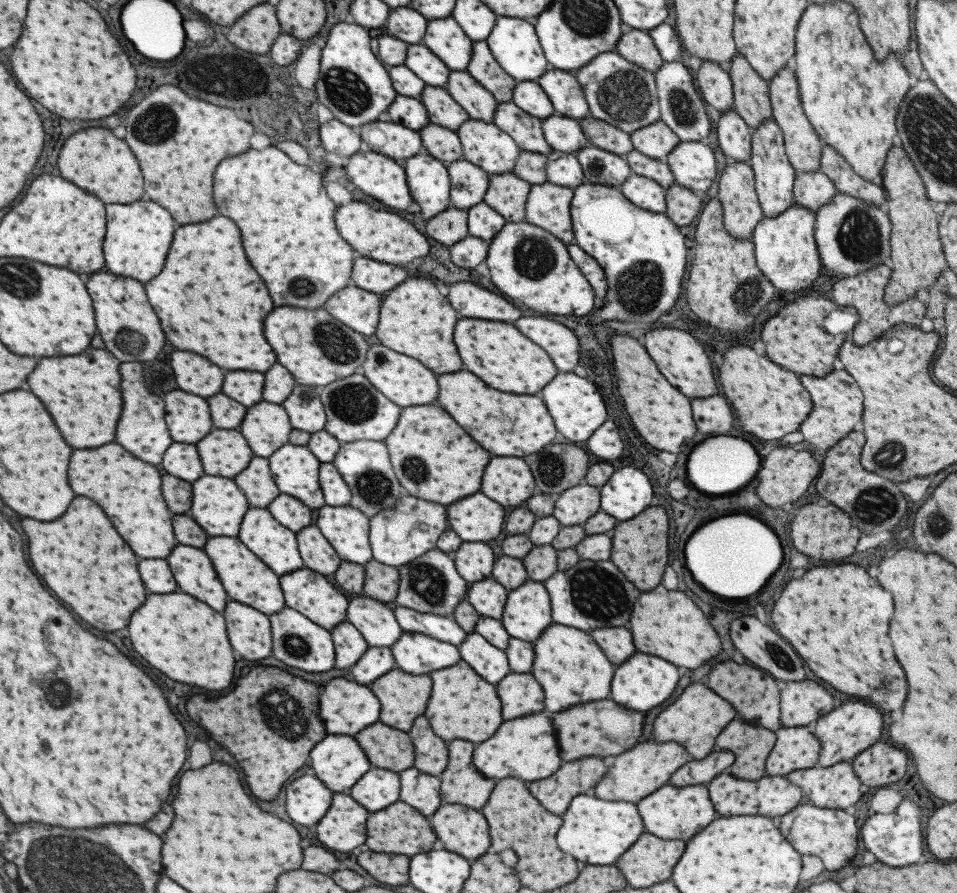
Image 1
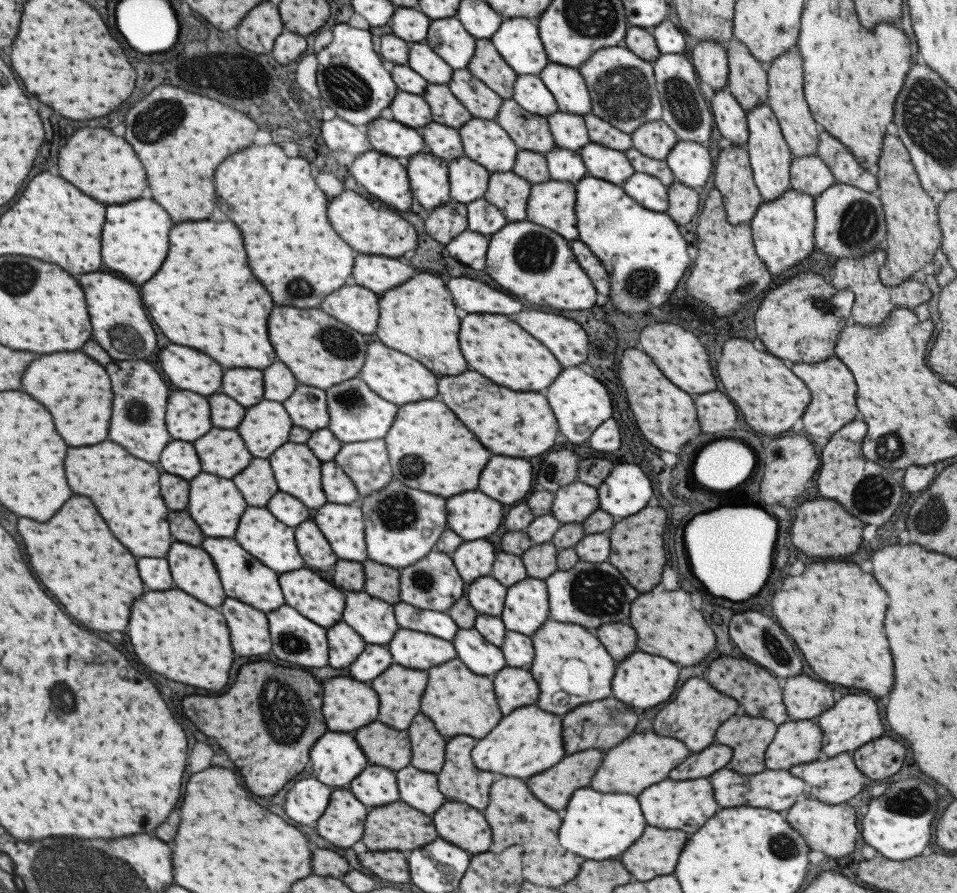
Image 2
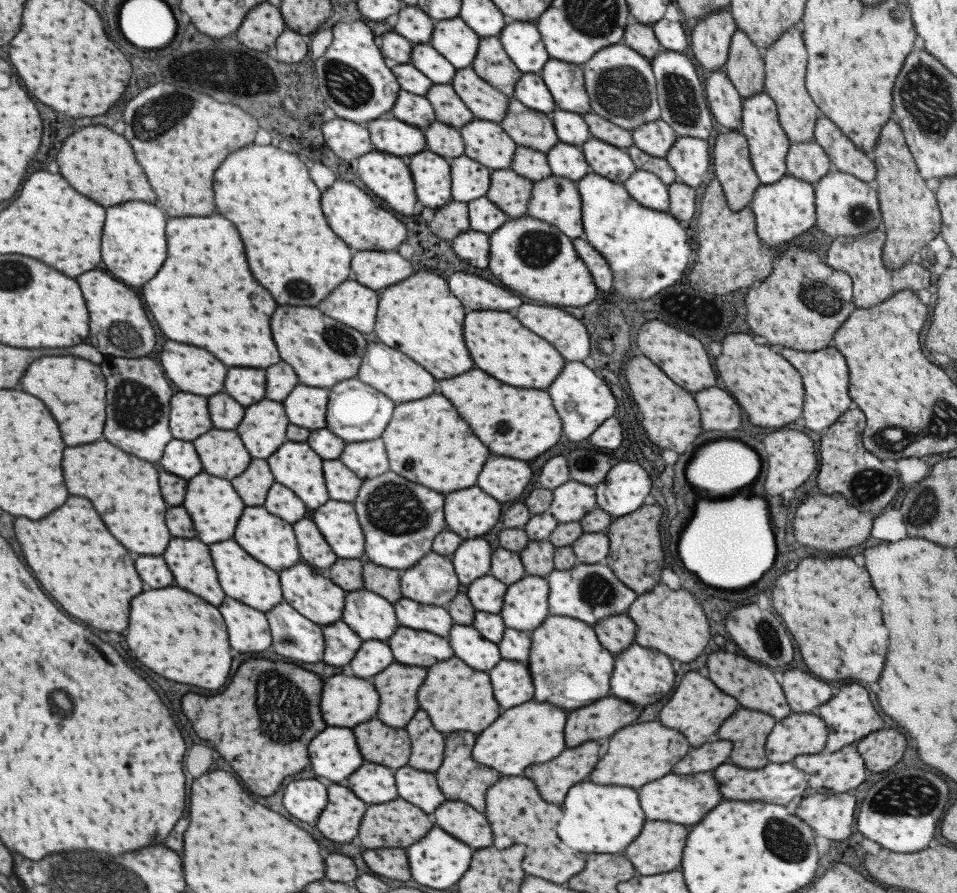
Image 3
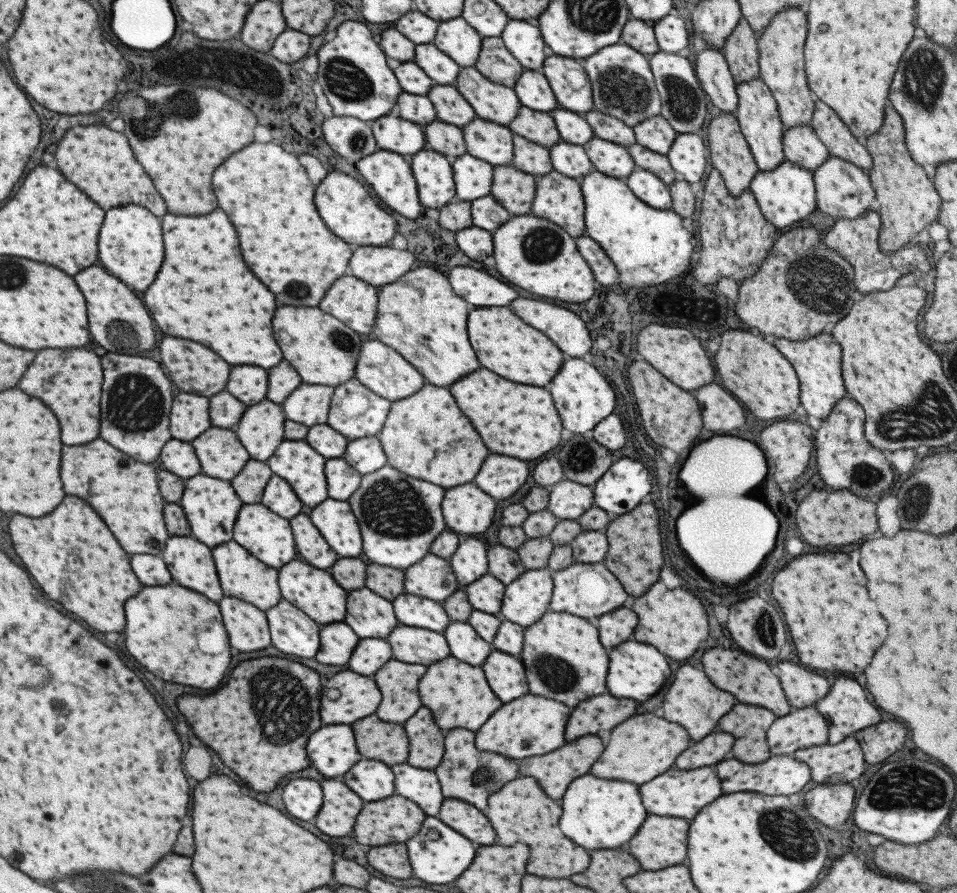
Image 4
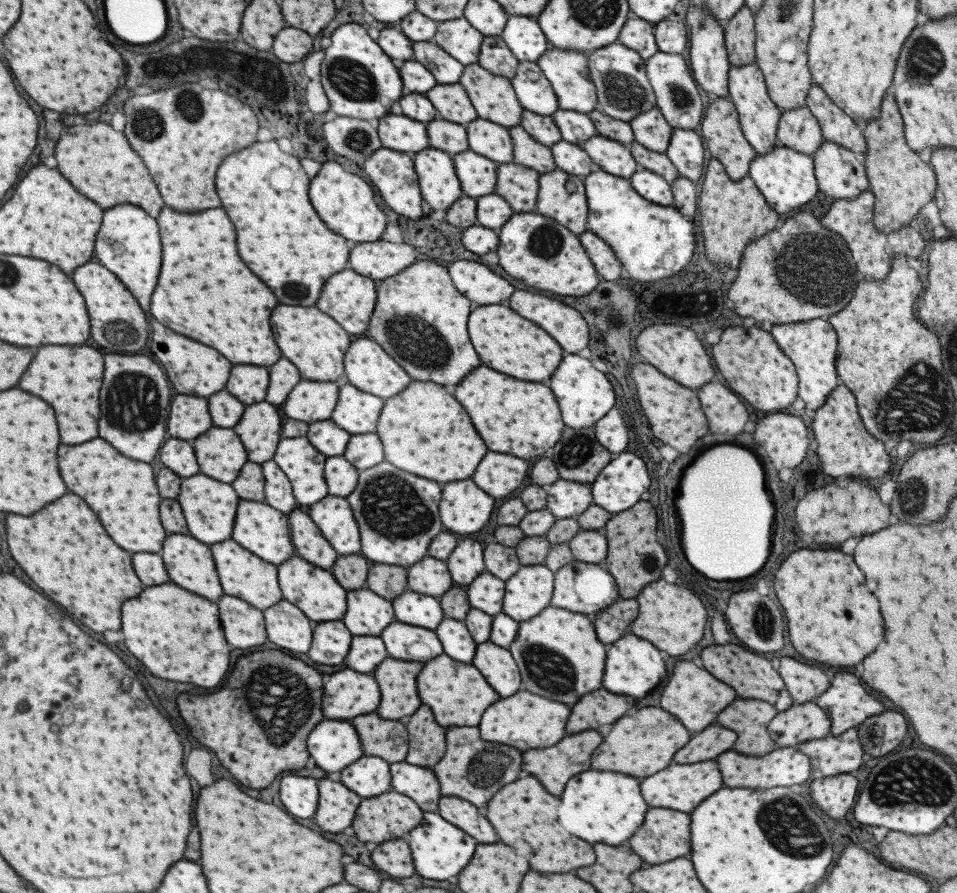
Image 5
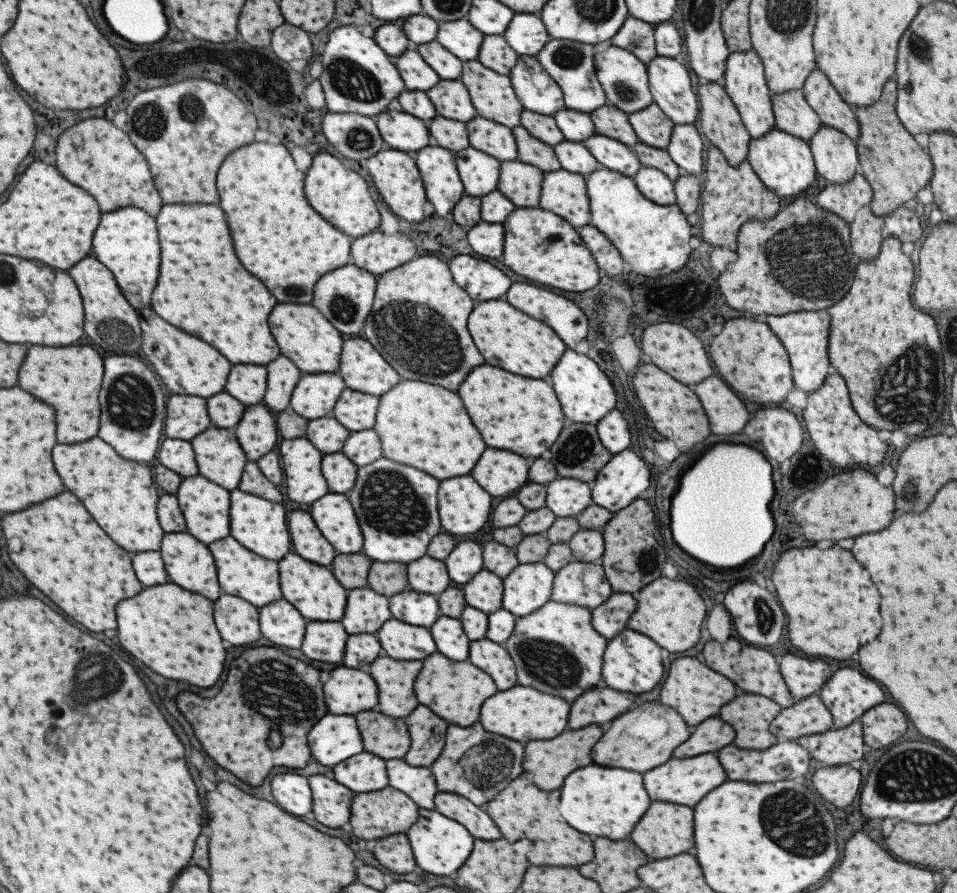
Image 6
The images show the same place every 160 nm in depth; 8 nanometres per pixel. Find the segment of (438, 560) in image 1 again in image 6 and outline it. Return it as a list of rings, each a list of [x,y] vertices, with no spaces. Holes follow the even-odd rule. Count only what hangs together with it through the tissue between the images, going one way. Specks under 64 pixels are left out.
[[[429,556],[417,558],[415,562],[409,562],[405,568],[407,568],[407,580],[411,590],[425,594],[439,594],[449,586],[450,578],[446,566]]]

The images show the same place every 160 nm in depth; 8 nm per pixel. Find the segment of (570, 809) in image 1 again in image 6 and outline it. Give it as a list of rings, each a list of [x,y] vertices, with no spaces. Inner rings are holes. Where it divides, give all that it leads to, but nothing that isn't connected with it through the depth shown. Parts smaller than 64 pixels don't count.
[[[585,766],[581,770],[573,770],[565,778],[559,792],[561,796],[557,810],[571,828],[609,840],[625,838],[649,806],[649,798],[641,784],[641,774],[621,768]]]

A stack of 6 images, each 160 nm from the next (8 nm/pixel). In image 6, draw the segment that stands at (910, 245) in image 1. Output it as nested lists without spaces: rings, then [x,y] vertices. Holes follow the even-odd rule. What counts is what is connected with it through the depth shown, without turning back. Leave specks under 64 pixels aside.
[[[889,80],[883,86],[878,101],[869,106],[853,107],[859,133],[855,142],[859,173],[869,183],[872,190],[871,212],[882,218],[893,212],[907,200],[915,198],[921,188],[930,182],[932,162],[929,155],[917,145],[913,135],[907,133],[895,112],[895,82]]]

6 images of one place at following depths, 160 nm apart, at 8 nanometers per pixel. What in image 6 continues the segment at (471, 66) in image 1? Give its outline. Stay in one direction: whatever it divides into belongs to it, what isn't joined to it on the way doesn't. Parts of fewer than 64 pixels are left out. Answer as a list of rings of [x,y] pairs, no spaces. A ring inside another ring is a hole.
[[[484,35],[476,61],[497,74],[508,75],[519,55],[505,42],[502,35]]]

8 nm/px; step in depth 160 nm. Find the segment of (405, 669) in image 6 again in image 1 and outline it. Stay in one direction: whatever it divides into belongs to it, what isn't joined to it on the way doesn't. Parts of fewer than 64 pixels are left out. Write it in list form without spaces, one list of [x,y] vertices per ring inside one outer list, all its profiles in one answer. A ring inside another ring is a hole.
[[[389,670],[371,682],[369,690],[381,704],[379,720],[391,728],[407,732],[413,718],[421,716],[429,698],[429,676],[403,674],[401,670]]]

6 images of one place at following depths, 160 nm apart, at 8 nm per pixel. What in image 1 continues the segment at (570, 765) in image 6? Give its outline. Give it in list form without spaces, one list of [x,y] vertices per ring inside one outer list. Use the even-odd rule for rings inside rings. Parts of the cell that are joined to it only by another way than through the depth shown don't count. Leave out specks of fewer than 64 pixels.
[[[579,758],[575,762],[561,764],[559,770],[551,774],[551,778],[539,782],[525,782],[525,786],[547,812],[561,814],[565,812],[573,796],[593,788],[605,772],[607,768],[599,758]]]

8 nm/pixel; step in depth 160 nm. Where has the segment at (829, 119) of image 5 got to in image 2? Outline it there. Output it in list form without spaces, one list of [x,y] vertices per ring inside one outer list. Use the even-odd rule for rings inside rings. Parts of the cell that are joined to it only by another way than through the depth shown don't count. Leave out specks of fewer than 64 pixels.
[[[819,130],[816,155],[829,169],[835,183],[850,184],[859,190],[876,193],[878,184],[874,170],[861,168],[846,146],[827,131]]]

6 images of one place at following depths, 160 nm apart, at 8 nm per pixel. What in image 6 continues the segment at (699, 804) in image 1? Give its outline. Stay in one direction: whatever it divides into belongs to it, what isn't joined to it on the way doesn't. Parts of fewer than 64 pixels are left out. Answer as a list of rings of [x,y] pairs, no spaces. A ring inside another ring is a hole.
[[[699,754],[695,758],[683,758],[683,760],[669,760],[647,774],[643,774],[643,786],[649,794],[649,800],[661,800],[671,804],[683,804],[683,806],[695,806],[709,790],[725,782],[725,774],[715,758],[715,754]]]

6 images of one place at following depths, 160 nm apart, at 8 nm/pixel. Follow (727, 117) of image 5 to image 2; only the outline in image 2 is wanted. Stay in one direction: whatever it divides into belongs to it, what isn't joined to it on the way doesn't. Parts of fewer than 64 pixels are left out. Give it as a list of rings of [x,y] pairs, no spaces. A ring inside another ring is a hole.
[[[722,144],[722,149],[719,151],[717,161],[715,162],[713,180],[714,187],[721,195],[728,222],[731,224],[742,224],[742,222],[750,221],[763,200],[758,188],[754,185],[745,146]]]

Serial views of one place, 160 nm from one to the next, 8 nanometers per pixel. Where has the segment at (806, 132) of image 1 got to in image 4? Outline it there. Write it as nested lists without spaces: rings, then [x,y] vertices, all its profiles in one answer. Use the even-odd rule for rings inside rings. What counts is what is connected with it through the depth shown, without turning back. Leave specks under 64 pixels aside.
[[[787,6],[771,18],[769,24],[757,34],[758,78],[767,86],[778,106],[778,117],[784,127],[808,124],[814,111],[813,92],[806,83],[804,71],[804,40],[806,14],[798,6]]]

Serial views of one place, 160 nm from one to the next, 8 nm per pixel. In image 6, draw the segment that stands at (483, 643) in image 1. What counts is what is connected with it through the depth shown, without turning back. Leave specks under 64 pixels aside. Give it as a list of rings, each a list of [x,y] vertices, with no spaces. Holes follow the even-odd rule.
[[[439,616],[437,622],[429,628],[437,652],[441,652],[443,656],[461,662],[467,660],[468,646],[470,640],[463,634],[462,626],[456,618],[447,618],[447,616]]]

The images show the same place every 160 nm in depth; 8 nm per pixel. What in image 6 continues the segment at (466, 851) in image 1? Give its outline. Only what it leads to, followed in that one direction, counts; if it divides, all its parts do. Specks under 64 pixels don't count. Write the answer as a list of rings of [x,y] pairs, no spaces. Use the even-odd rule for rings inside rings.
[[[437,792],[434,800],[433,809],[445,818],[451,818],[451,820],[459,822],[461,826],[465,826],[465,830],[469,830],[469,834],[473,838],[481,838],[481,840],[497,840],[499,838],[499,832],[493,826],[493,822],[489,820],[489,816],[485,812],[481,812],[477,806],[473,806],[471,802],[467,802],[467,798]]]

